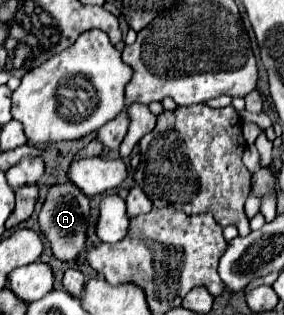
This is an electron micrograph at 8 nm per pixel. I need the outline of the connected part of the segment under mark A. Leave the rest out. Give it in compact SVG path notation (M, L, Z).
M71 183L55 185L49 189L47 201L39 213L39 225L51 243L51 251L61 261L73 261L79 253L85 251L85 231L89 217L89 197L73 187Z

